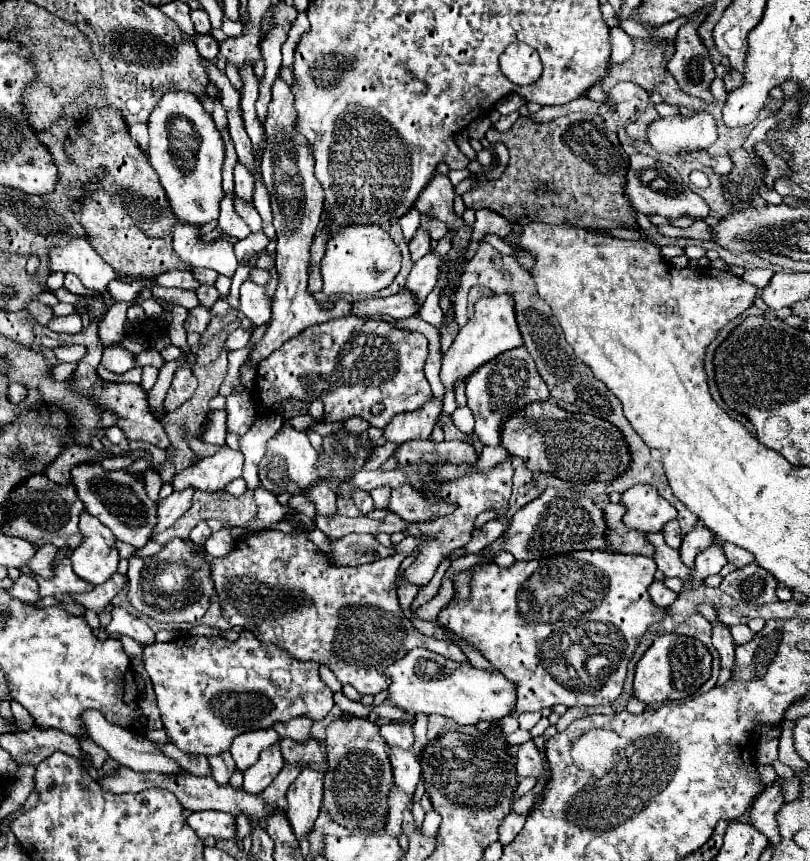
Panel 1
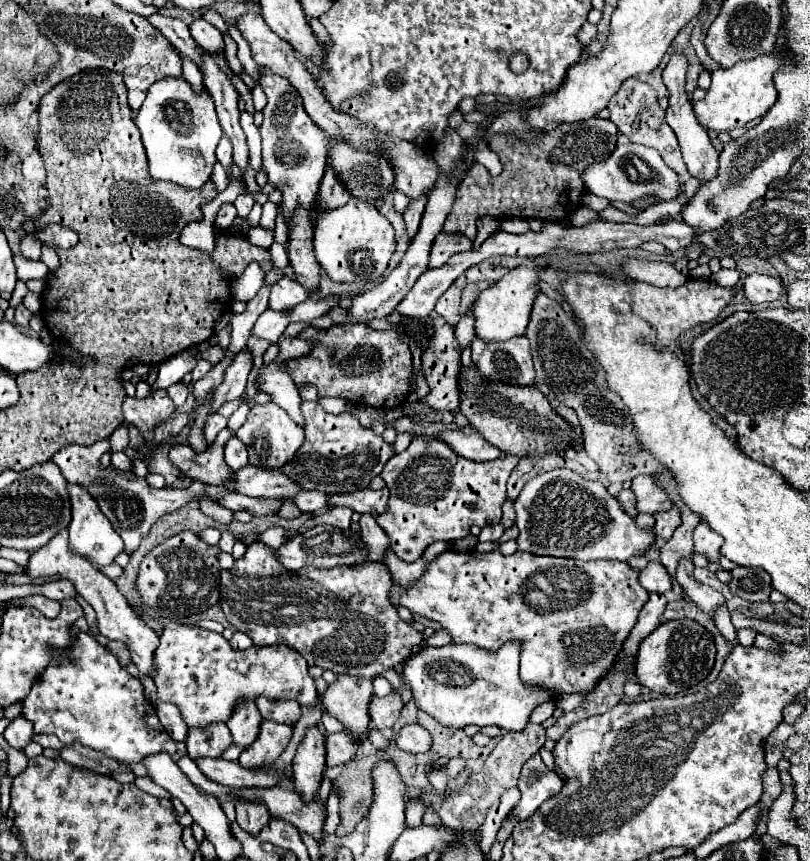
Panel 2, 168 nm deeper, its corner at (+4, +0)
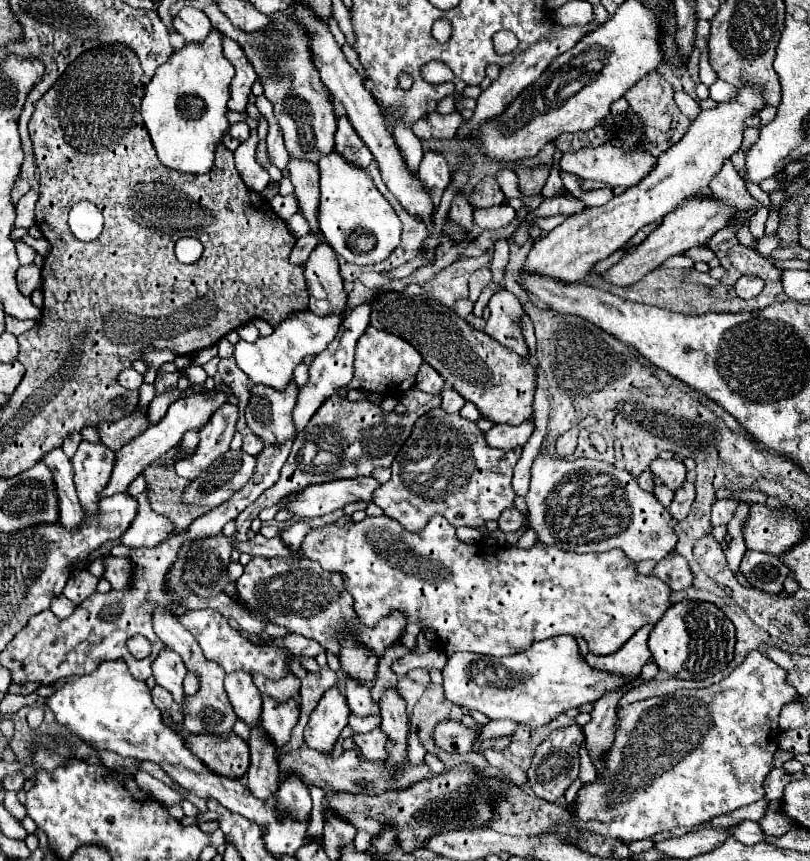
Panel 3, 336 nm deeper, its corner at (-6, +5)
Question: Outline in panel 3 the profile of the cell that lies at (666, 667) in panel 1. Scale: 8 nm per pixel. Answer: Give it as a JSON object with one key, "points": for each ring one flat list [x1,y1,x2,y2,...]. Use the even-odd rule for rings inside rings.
{"points":[[680,601,674,603,660,623,654,625,648,647,662,671,680,679,706,679,724,671,734,657,736,629,726,613,708,601]]}

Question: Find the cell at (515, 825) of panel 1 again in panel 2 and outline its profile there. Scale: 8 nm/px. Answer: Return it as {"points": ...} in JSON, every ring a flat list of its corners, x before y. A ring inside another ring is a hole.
{"points":[[540,754,528,758,524,762,518,780,518,790,522,792,522,800,512,810,510,816,516,818,518,822,528,820,542,802,546,802,548,798,556,796,562,790,562,784,564,784,562,778,554,770,546,768]]}

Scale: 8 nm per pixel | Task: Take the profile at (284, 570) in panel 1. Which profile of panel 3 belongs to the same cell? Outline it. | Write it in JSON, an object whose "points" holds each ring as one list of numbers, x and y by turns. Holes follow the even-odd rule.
{"points":[[254,557,246,567,242,577,236,581,238,595,246,601,252,613,264,615,270,623,284,625,292,629,294,633,302,633,308,639,316,639,320,645,326,647,328,653,338,655,340,643,338,643,338,629,348,627,348,623,354,629,354,637,370,647,376,655,382,655,390,645,400,641,400,633,406,627,404,615,392,613,390,617,382,619,376,627,364,627,360,619,354,613,354,599,344,587,344,579,338,573,328,573,320,567,320,563,314,563,306,557,294,557,294,559,266,559,266,557]]}

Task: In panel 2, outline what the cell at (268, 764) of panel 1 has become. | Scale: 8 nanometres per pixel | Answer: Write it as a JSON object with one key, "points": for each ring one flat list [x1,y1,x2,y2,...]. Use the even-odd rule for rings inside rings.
{"points":[[262,722,260,736,256,742,240,754,242,768,266,768,272,766,274,760,284,752,288,740,292,736,292,726,278,722]]}

